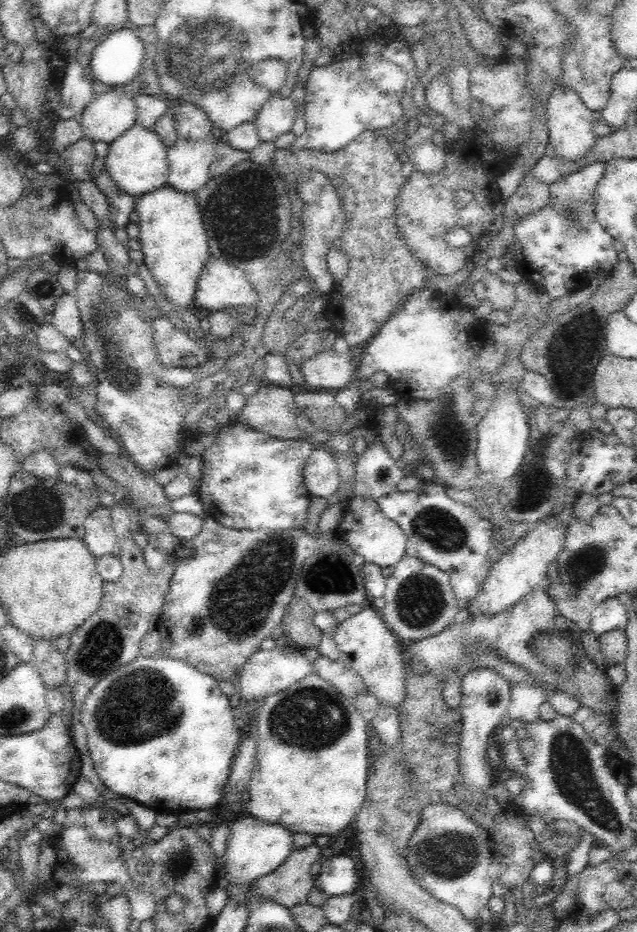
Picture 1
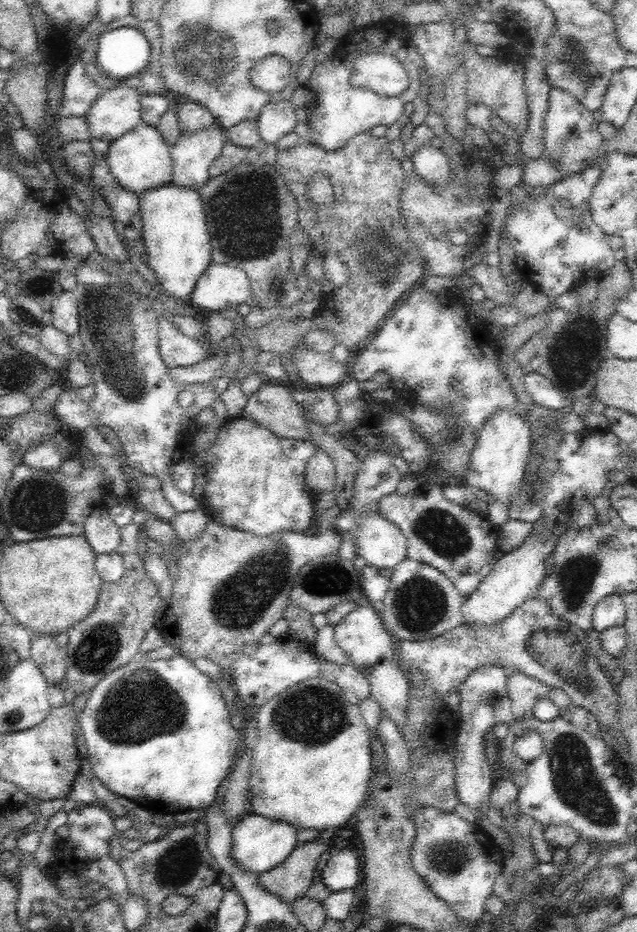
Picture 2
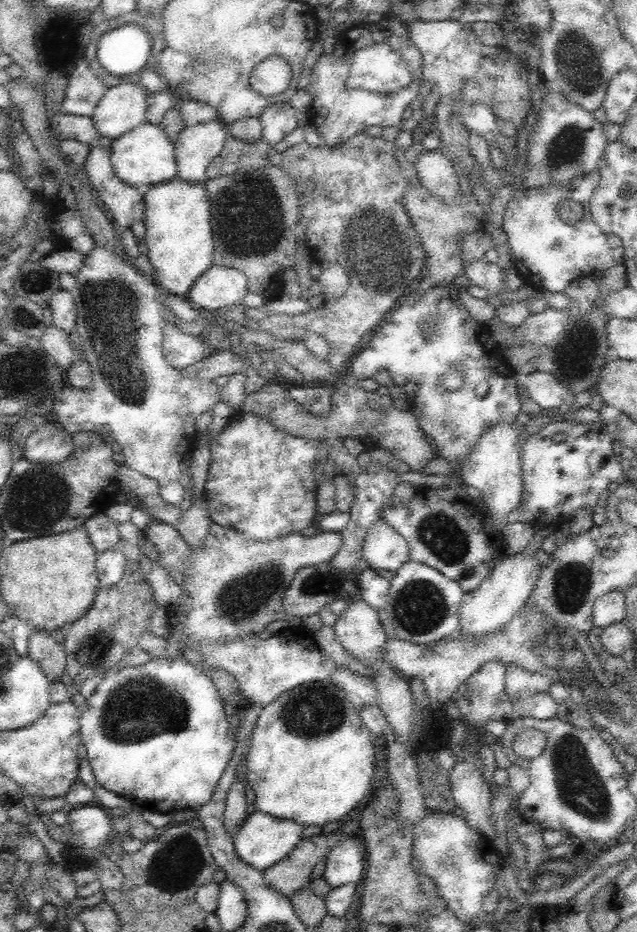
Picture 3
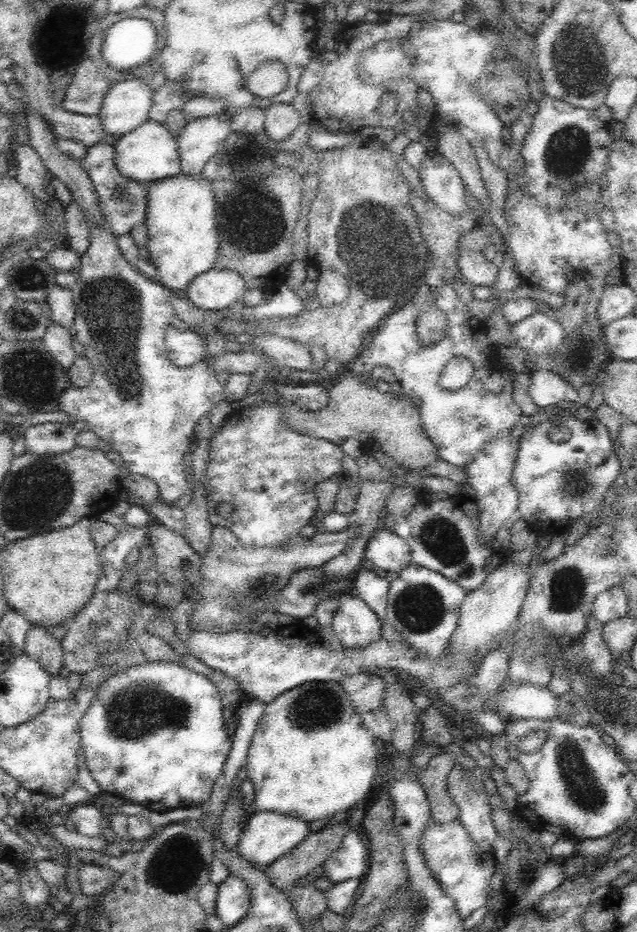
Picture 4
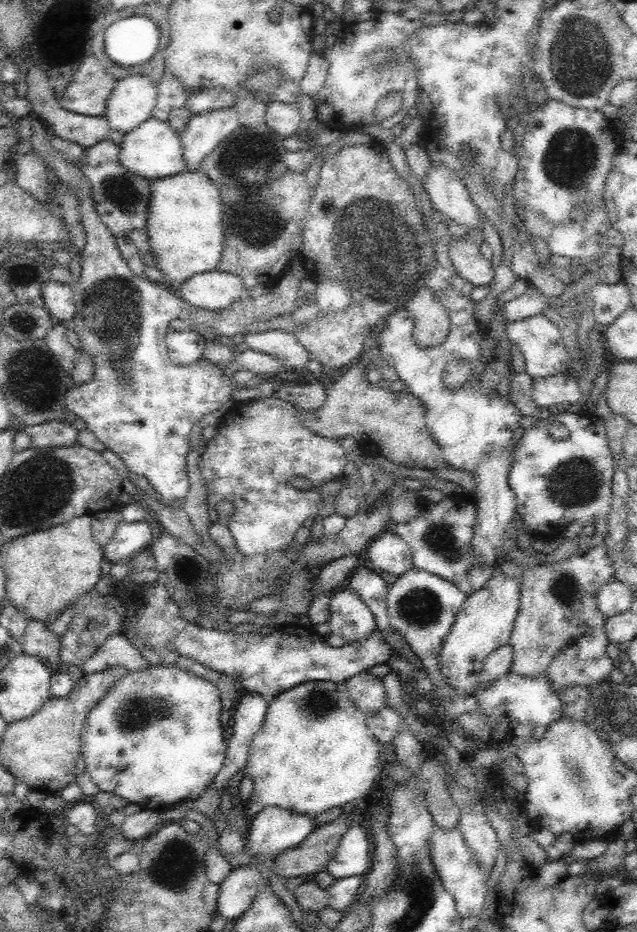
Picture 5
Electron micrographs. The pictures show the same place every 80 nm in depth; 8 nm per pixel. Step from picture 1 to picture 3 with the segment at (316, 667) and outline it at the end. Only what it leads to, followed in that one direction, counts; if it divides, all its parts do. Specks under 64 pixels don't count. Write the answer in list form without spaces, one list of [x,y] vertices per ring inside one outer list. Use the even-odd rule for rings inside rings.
[[[340,665],[335,668],[330,680],[347,694],[348,700],[357,710],[377,704],[377,686],[372,678],[365,678]]]

